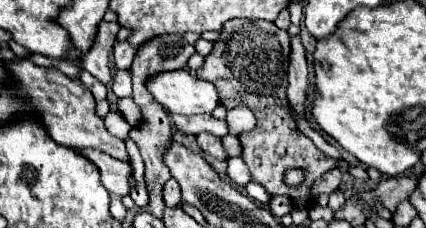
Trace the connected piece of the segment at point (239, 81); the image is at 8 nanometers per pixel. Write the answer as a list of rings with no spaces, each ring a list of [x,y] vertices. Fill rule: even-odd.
[[[233,18],[233,22],[225,22],[223,28],[229,28],[229,34],[223,34],[217,42],[213,42],[213,52],[205,56],[205,64],[197,70],[197,76],[215,84],[221,96],[221,104],[227,110],[233,110],[239,104],[245,104],[253,110],[257,118],[255,128],[239,134],[243,146],[243,160],[251,170],[251,180],[261,184],[269,194],[289,196],[297,208],[311,208],[313,182],[325,172],[337,168],[337,160],[317,150],[317,146],[297,130],[291,118],[285,96],[291,38],[285,30],[279,30],[269,20],[253,22],[249,18]],[[287,168],[309,170],[307,180],[301,188],[295,190],[283,184],[283,172]]]

